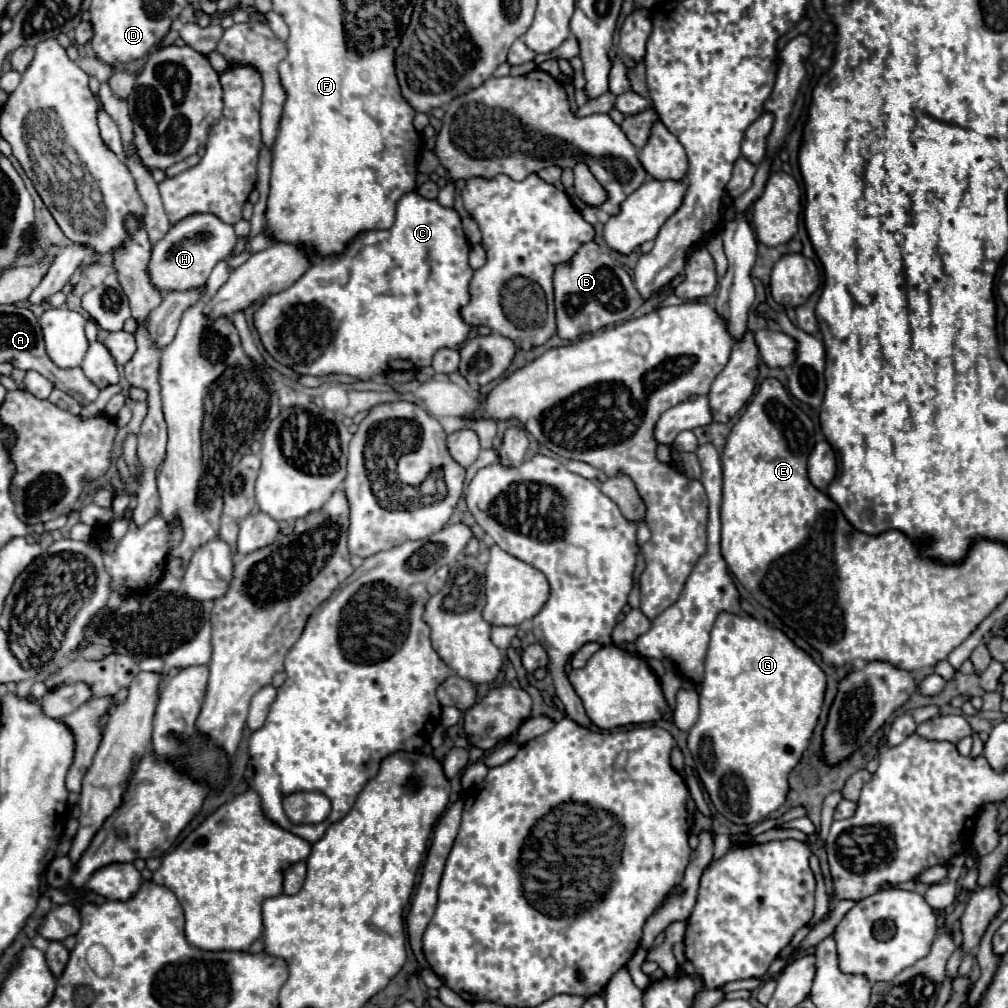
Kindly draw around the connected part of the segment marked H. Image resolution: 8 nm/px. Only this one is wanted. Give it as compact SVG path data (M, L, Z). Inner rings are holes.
M195 213L191 217L185 217L183 221L175 223L169 233L153 247L153 255L149 261L149 273L151 281L159 289L171 289L171 291L189 291L201 287L211 269L221 261L227 259L237 243L237 235L233 231L233 225L223 223L213 213Z

